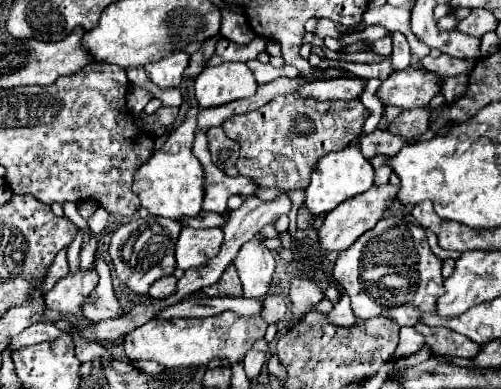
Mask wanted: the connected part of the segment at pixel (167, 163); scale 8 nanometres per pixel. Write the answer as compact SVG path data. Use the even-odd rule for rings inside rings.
M188 83L188 97L192 99L192 109L188 111L186 121L170 131L168 141L144 163L138 167L132 183L132 191L138 195L140 205L150 211L150 215L156 217L168 217L168 219L180 219L180 217L194 217L202 209L202 165L192 153L194 137L196 137L196 113L198 103L194 101L192 83Z

